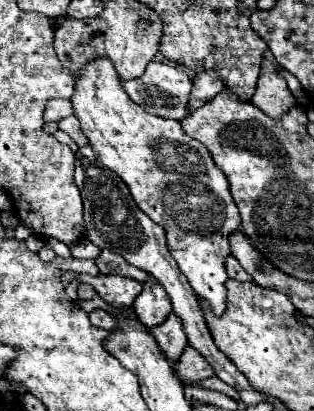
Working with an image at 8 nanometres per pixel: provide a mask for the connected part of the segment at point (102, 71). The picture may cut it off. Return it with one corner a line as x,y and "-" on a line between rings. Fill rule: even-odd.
108,57
92,59
88,61
88,65
80,69
80,77
76,79
74,95
70,101
74,107
74,115
80,121
80,129
88,137
96,159
104,167
120,175
120,179
128,185
136,205
152,221
164,227
168,251
176,259
180,271
186,275
196,295
210,301
212,311
220,315
226,309
224,281
228,279
228,275
226,275
224,261
230,255
228,237
240,229
240,215
230,195
228,179
212,161
210,151
200,141
188,137
178,121
150,115
140,105
132,103
132,99
126,95
122,81
118,79
118,73

